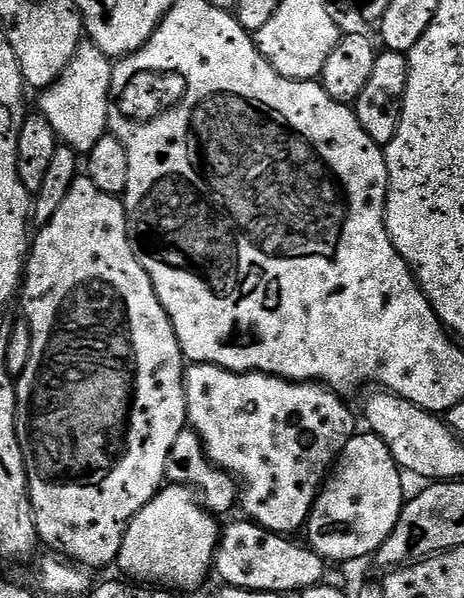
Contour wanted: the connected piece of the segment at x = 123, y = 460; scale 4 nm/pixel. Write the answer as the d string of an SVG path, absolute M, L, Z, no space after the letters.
M85 174L79 175L78 179L72 182L72 190L68 190L64 202L60 202L59 208L56 209L56 214L52 214L49 222L41 225L37 231L38 237L35 240L33 237L32 243L28 248L24 279L20 285L20 300L22 296L21 315L30 323L30 329L32 330L32 354L28 358L28 366L24 366L22 375L17 377L16 380L18 385L18 437L20 438L20 450L24 454L24 466L26 467L28 490L30 491L30 505L34 511L34 521L36 522L39 541L43 545L47 544L51 548L48 548L51 553L57 554L59 557L65 558L76 565L81 565L87 570L106 568L109 564L111 567L118 559L120 546L124 542L124 534L126 533L126 527L130 524L130 520L137 512L144 510L144 506L148 506L148 502L152 502L152 498L158 495L167 483L166 467L168 466L168 450L172 450L176 437L180 435L180 430L188 427L186 419L186 368L184 367L184 357L180 350L180 342L176 338L176 330L172 326L172 322L168 318L168 314L164 310L164 306L152 286L152 278L148 278L144 266L140 266L140 262L136 262L136 258L132 254L132 246L128 238L128 226L126 225L126 206L119 197L100 190L100 186L96 186L96 182L92 182L89 176Z

